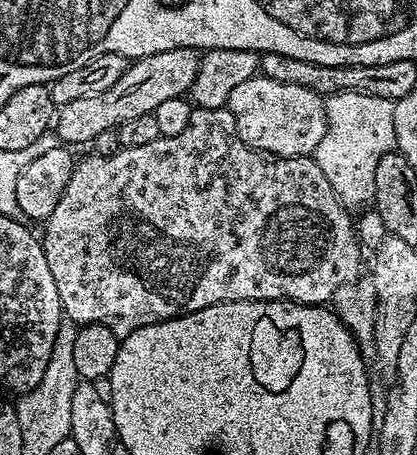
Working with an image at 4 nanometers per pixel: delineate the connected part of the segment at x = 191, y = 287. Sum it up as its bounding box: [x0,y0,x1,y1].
[43,107,363,340]

